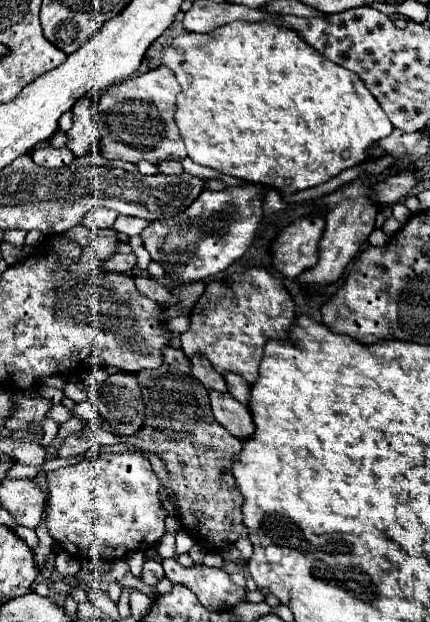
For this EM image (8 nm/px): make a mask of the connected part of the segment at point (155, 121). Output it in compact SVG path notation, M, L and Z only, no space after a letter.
M158 66L140 74L136 78L128 78L118 86L110 86L104 96L100 96L96 104L96 126L100 130L100 146L106 158L118 158L124 162L148 160L152 164L162 160L182 160L186 156L186 148L182 146L178 126L174 122L176 110L176 94L180 86L176 76L166 68Z

